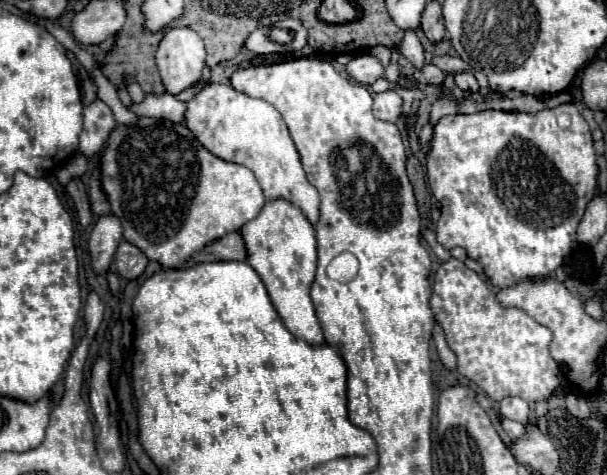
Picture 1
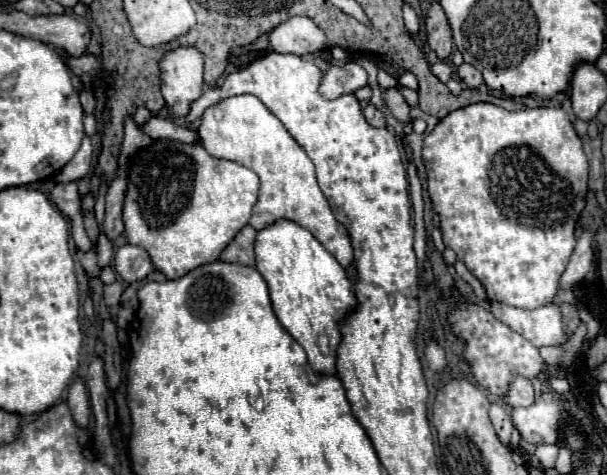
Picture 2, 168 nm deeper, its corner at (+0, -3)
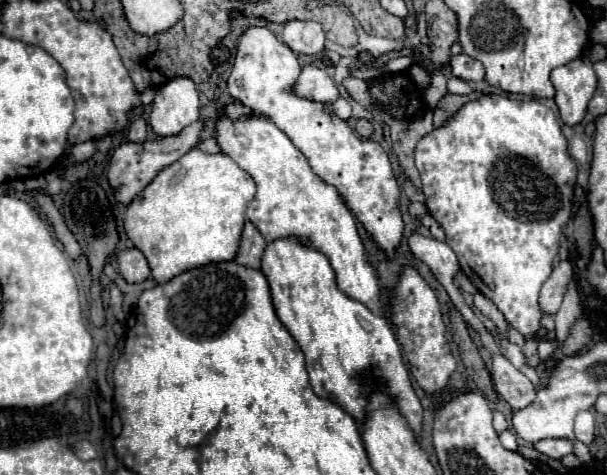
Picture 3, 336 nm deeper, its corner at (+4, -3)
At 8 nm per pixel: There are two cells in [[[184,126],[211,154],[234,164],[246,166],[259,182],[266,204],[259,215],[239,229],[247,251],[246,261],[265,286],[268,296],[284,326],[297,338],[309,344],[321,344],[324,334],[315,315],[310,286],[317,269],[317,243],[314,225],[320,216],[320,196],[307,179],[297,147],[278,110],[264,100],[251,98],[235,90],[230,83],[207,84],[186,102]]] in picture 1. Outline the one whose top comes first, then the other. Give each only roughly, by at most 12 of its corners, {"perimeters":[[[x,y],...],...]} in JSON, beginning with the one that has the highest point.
{"perimeters":[[[207,84],[184,126],[315,225],[320,196],[278,110]],[[289,200],[266,201],[239,229],[246,261],[284,326],[324,334],[310,286],[314,225]]]}

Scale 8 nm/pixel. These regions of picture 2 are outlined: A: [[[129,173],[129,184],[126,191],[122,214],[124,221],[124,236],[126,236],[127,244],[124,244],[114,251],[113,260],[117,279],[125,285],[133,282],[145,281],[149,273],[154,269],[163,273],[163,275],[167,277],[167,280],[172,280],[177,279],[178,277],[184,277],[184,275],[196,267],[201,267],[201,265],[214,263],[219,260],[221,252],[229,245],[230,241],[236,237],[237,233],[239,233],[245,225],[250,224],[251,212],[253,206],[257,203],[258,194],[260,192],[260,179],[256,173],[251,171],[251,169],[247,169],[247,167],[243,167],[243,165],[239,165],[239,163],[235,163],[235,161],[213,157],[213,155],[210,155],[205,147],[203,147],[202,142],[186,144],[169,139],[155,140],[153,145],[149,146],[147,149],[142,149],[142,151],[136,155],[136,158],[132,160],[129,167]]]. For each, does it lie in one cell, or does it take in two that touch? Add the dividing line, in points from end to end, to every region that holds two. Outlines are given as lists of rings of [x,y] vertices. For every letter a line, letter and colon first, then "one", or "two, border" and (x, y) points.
A: two, border (127, 243), (140, 246), (148, 254), (154, 268)

